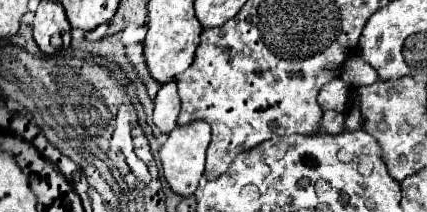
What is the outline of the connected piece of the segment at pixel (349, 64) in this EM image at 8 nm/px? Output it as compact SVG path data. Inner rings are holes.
M350 55L347 61L342 66L341 79L347 85L360 87L372 84L379 79L375 71L371 71L371 67L361 59L358 55Z

